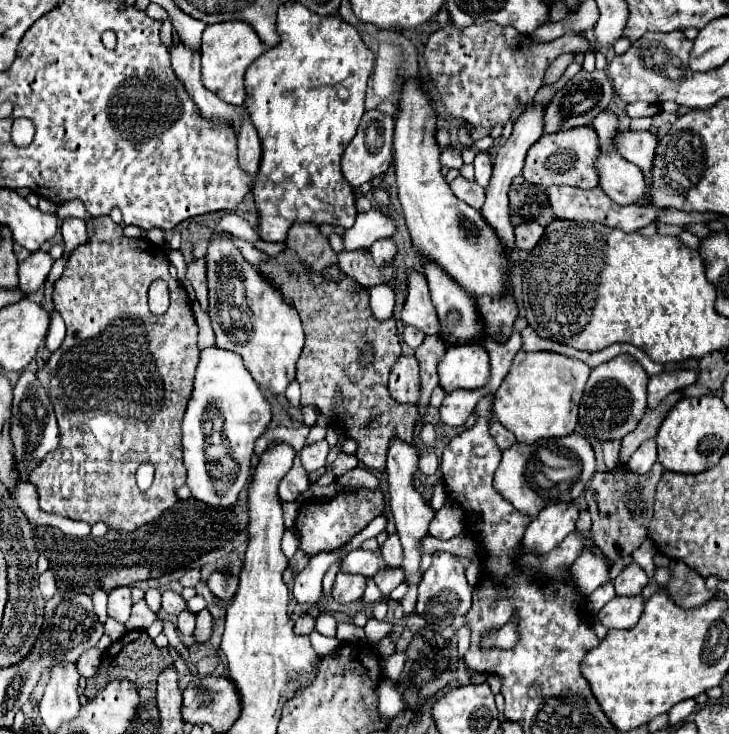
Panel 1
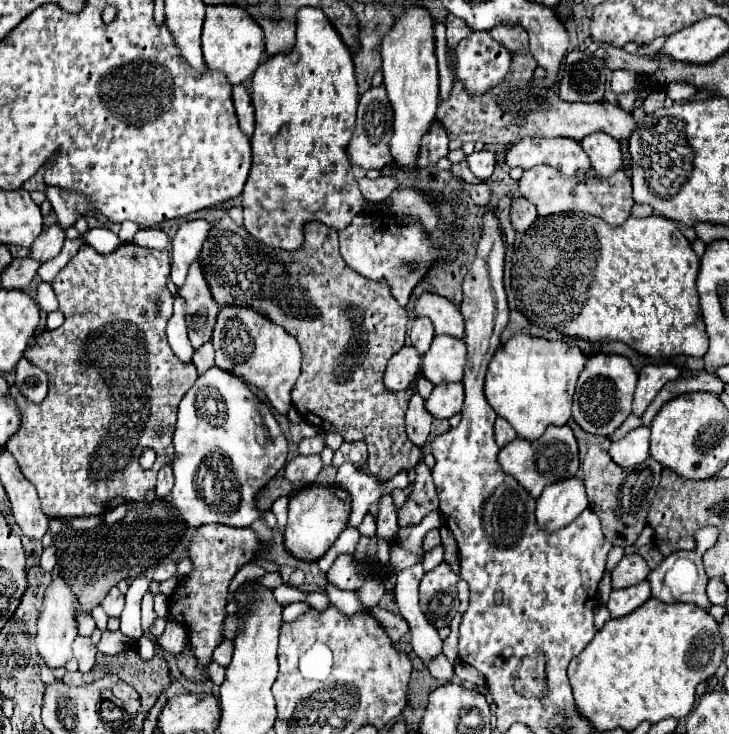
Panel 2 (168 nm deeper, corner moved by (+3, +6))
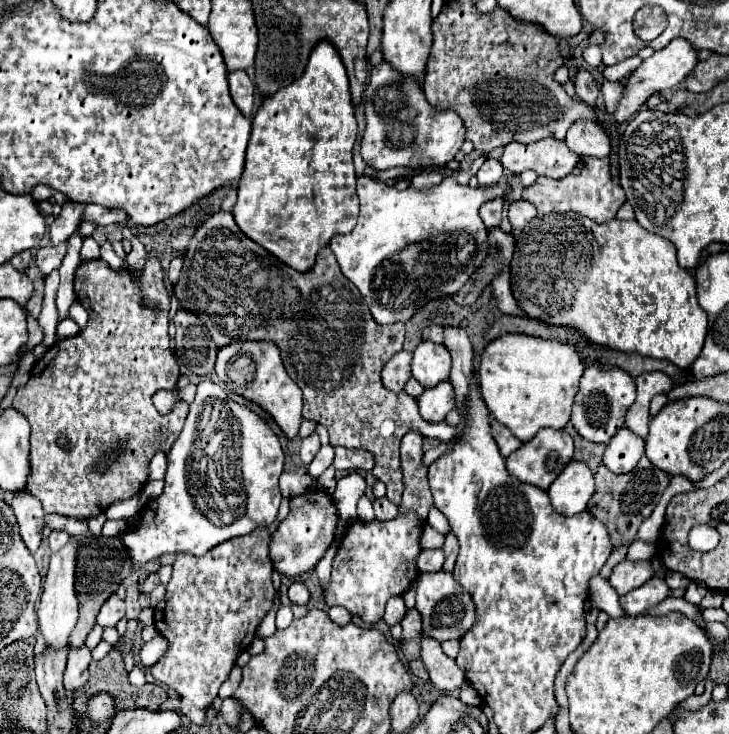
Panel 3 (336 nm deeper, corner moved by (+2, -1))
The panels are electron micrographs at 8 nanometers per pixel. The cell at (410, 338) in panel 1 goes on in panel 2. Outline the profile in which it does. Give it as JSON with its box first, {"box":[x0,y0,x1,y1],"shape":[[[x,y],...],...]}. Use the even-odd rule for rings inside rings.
{"box":[409,317,433,355],"shape":[[[417,317],[415,321],[413,321],[413,327],[411,327],[411,333],[409,333],[409,337],[411,337],[411,343],[413,343],[413,347],[421,353],[421,355],[425,355],[425,351],[429,351],[429,345],[431,345],[431,341],[433,341],[433,325],[429,323],[429,319],[427,317]]]}

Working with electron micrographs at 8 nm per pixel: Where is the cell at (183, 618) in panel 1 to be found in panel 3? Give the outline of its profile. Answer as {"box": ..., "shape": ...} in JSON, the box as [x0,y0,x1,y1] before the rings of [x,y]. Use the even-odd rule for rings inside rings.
{"box":[140,636,166,668],"shape":[[[156,636],[156,638],[152,638],[150,642],[146,642],[142,646],[142,650],[140,650],[140,666],[150,668],[150,666],[154,666],[162,658],[162,654],[166,652],[166,642],[164,640],[166,638]]]}

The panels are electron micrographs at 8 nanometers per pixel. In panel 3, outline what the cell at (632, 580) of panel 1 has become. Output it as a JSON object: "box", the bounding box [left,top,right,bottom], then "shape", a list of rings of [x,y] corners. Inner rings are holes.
{"box":[610,560,654,596],"shape":[[[622,560],[620,564],[614,566],[612,576],[610,576],[610,584],[622,596],[622,594],[628,594],[630,590],[642,586],[644,582],[648,582],[652,576],[654,576],[654,570],[652,570],[650,562]]]}

